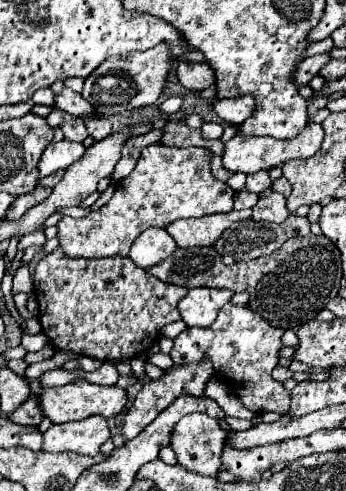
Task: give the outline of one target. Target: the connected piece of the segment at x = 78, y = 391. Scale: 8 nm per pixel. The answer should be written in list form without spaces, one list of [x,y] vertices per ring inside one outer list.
[[[77,378],[73,382],[69,382],[67,386],[59,386],[59,388],[41,388],[41,394],[37,396],[39,408],[41,412],[53,422],[53,424],[65,424],[71,420],[83,420],[89,416],[103,416],[103,418],[111,418],[117,416],[123,406],[127,404],[127,394],[125,390],[117,388],[117,386],[99,386],[99,384],[91,384],[83,378]]]

